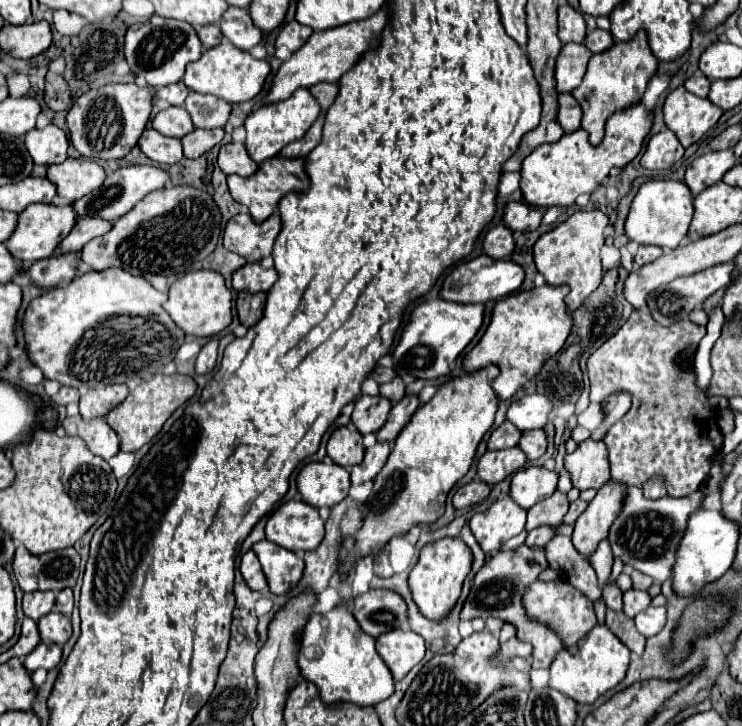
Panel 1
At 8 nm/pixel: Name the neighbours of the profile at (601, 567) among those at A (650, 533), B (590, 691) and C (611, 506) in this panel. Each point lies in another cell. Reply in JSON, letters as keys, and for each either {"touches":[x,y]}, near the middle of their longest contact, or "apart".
{"A":{"touches":[610,547]},"B":"apart","C":{"touches":[597,547]}}

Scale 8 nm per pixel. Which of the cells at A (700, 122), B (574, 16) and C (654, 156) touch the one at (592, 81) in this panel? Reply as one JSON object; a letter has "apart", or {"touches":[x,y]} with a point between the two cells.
{"A":"apart","B":"apart","C":"apart"}

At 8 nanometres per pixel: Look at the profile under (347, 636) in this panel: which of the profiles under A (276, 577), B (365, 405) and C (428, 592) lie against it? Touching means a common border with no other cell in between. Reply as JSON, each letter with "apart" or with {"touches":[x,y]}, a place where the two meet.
{"A":"apart","B":"apart","C":"apart"}

